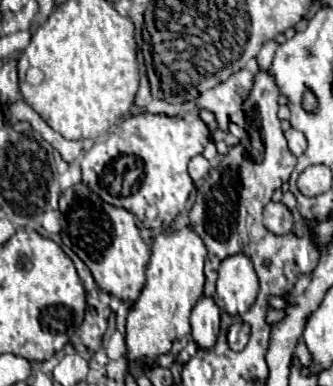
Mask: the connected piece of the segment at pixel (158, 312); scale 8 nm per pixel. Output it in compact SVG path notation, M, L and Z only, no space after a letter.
M192 225L178 231L160 233L152 245L152 257L148 265L148 283L140 293L140 299L130 307L126 321L126 347L128 347L128 367L138 369L138 359L156 359L170 353L174 339L184 339L190 335L190 311L204 291L204 261L206 245Z

